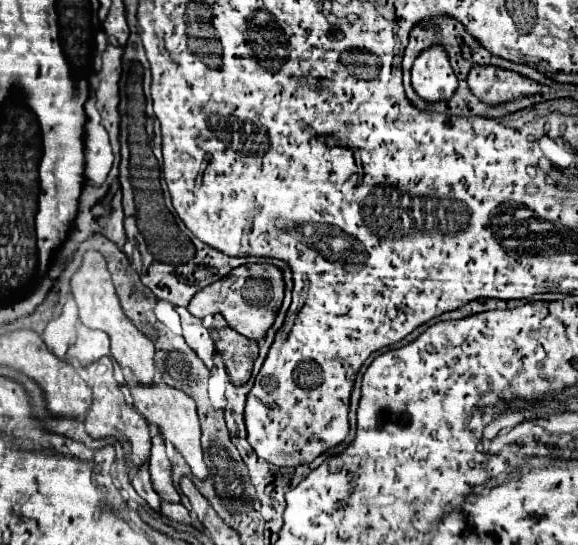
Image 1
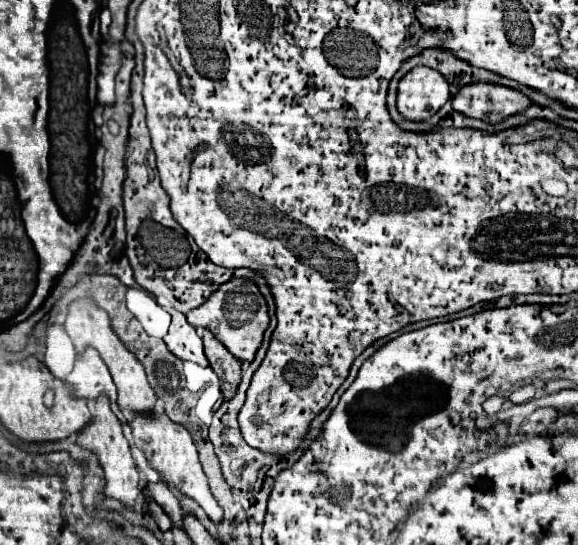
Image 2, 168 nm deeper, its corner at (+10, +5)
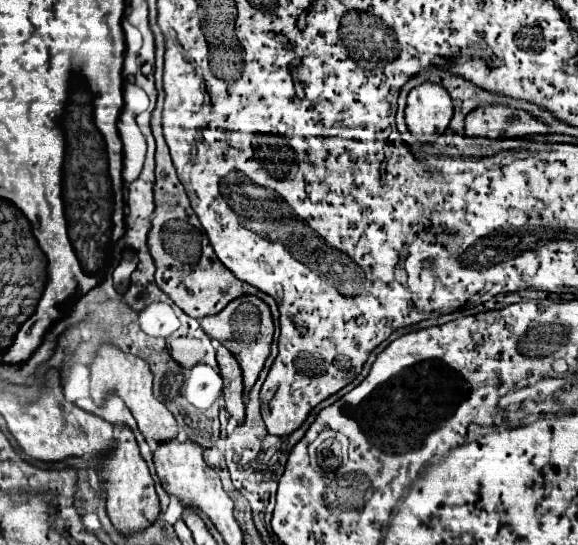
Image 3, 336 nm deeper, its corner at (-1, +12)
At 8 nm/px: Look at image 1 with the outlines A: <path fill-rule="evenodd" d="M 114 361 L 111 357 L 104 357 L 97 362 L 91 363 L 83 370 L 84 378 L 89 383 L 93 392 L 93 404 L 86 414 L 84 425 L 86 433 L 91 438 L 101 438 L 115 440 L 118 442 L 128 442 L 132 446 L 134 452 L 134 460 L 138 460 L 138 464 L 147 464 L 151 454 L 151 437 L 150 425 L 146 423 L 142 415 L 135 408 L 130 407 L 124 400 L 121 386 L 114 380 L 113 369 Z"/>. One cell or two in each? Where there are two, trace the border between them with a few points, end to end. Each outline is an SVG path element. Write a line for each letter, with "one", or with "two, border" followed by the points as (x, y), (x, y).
A: one

